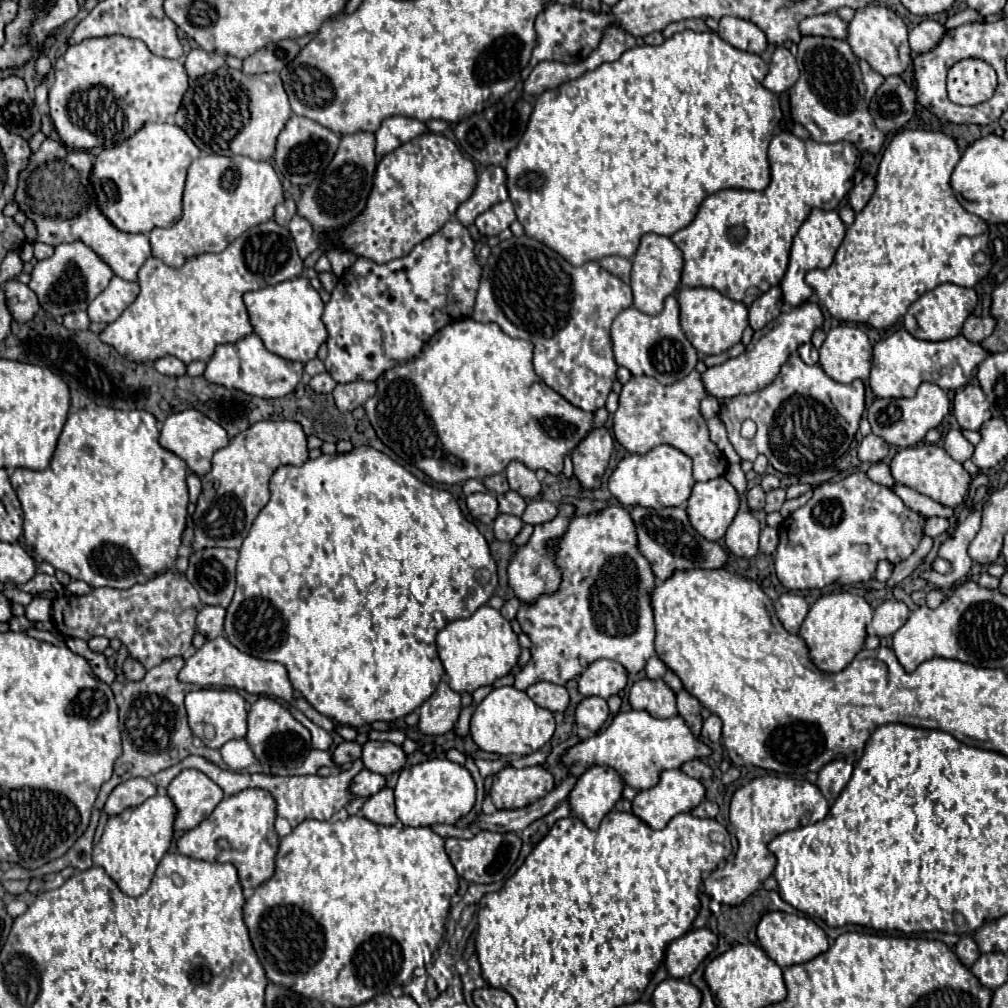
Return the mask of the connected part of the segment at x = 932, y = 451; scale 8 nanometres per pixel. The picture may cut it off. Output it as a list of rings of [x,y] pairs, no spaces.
[[[927,442],[899,450],[891,462],[891,474],[897,484],[909,486],[909,488],[917,490],[919,494],[925,494],[951,508],[957,508],[963,504],[969,484],[971,484],[971,476],[963,468],[963,464],[955,462],[941,446],[927,444]]]

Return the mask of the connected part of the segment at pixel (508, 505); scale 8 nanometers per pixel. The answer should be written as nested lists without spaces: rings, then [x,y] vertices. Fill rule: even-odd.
[[[509,490],[505,494],[499,494],[497,502],[499,502],[499,512],[503,512],[503,514],[521,516],[525,512],[525,508],[527,508],[527,500],[523,496],[515,494],[513,490]]]

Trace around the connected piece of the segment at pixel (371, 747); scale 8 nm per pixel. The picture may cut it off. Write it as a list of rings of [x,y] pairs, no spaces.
[[[367,742],[363,746],[361,760],[367,770],[387,776],[403,768],[405,752],[401,750],[401,746],[391,742]]]

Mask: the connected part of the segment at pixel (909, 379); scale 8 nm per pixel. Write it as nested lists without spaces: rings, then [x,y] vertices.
[[[897,330],[873,346],[873,368],[869,384],[879,398],[913,398],[919,384],[925,380],[935,382],[943,390],[957,390],[967,384],[971,372],[987,354],[987,350],[969,342],[963,334],[943,342],[927,342],[913,338],[907,330]]]

